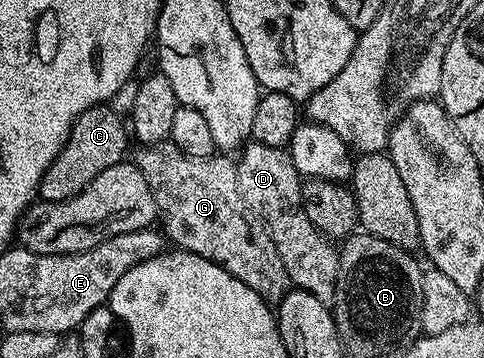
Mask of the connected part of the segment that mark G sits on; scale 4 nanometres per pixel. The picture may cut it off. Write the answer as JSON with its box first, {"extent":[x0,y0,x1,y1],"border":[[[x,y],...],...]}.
{"extent":[136,139,292,302],"border":[[[169,139],[139,150],[136,164],[144,179],[148,179],[152,199],[156,199],[161,232],[169,240],[171,237],[177,248],[224,267],[267,302],[281,301],[292,288],[290,276],[265,224],[251,213],[240,195],[235,162],[226,155],[184,155]]]}

